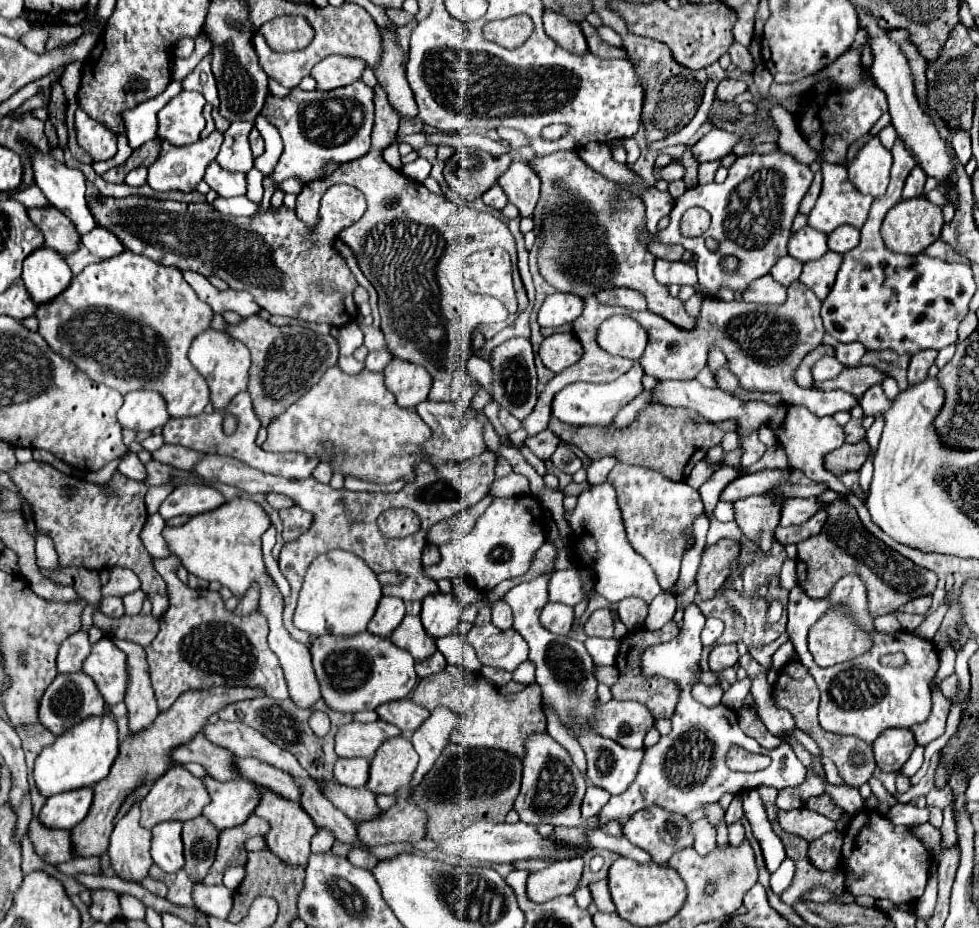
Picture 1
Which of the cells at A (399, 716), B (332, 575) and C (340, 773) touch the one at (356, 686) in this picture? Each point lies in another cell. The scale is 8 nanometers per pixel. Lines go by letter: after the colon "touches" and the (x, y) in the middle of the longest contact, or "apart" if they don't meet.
A: touches (391, 701)
B: touches (339, 635)
C: apart

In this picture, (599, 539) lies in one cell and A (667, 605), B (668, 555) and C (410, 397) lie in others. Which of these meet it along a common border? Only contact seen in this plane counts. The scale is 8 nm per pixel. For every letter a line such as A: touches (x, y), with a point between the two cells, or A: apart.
A: touches (655, 596)
B: touches (629, 541)
C: apart

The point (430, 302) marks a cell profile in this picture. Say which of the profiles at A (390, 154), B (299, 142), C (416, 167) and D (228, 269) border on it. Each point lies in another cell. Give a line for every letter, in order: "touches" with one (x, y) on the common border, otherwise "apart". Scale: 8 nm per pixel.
A: touches (388, 163)
B: touches (357, 158)
C: touches (410, 177)
D: touches (320, 203)

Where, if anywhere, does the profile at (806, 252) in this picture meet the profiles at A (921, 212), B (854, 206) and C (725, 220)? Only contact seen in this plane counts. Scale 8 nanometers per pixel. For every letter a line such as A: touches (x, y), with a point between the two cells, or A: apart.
A: apart
B: touches (817, 229)
C: touches (787, 244)

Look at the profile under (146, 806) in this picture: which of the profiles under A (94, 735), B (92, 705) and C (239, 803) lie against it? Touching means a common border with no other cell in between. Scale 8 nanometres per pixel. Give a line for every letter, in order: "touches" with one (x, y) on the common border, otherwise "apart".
A: apart
B: apart
C: touches (207, 793)

